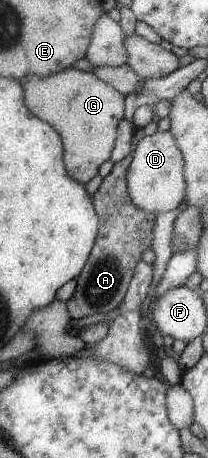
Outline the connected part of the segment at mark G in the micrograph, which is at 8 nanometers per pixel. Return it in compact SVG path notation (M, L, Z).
M68 68L51 76L28 75L23 77L26 100L33 114L51 123L64 138L66 164L69 174L87 184L103 162L110 160L116 145L120 122L124 120L125 97L116 87L97 78L92 72Z

